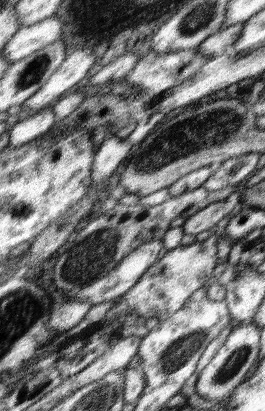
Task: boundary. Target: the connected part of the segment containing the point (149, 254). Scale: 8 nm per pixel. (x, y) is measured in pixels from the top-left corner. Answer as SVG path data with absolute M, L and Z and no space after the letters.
M155 239L145 243L142 247L133 251L111 274L85 285L76 295L69 293L69 300L87 300L93 305L101 305L105 301L113 301L123 297L131 291L145 273L156 265L160 260L159 253L163 251L164 239Z

